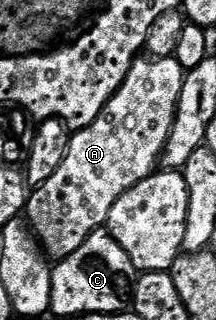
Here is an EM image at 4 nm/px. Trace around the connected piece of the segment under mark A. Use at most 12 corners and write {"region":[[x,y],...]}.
{"region":[[138,58],[30,191],[46,257],[75,254],[158,171],[186,73]]}

